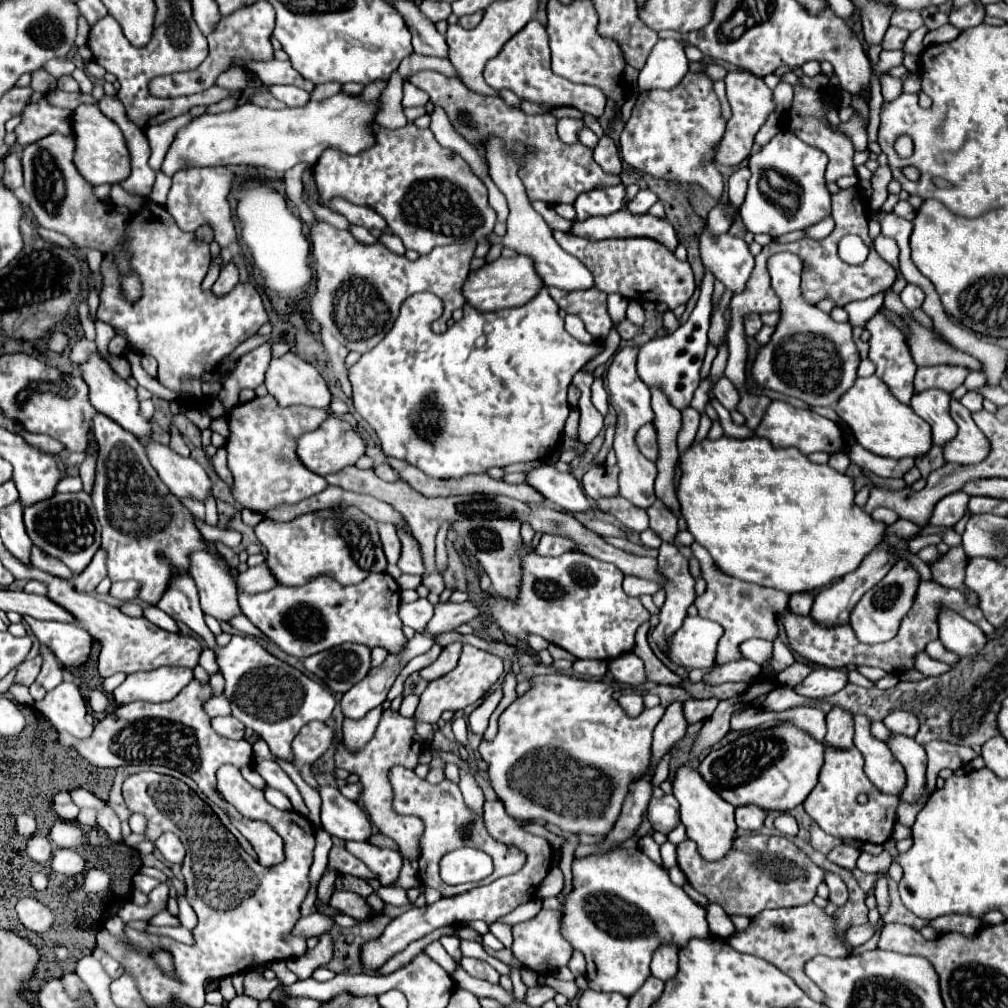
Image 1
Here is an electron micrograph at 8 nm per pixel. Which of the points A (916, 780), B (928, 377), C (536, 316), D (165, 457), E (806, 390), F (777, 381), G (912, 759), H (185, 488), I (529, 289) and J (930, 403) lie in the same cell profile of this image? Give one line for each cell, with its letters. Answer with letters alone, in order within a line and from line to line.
A G
B
C
D H
E F
I
J

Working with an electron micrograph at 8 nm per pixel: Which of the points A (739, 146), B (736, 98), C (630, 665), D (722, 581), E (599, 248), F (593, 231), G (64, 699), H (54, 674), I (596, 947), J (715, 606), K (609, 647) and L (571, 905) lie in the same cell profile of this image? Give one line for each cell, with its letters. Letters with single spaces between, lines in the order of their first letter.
A B
C
D J
E
F
G
H
I L
K

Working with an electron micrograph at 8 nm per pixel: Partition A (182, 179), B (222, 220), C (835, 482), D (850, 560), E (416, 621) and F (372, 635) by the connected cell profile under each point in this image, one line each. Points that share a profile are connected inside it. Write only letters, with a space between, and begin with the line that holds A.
A B
C D
E
F

